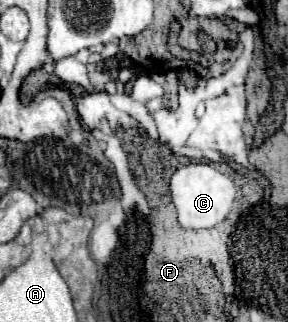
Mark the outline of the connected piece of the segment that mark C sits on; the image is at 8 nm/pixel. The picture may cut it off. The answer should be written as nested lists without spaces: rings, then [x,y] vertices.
[[[212,161],[187,164],[187,166],[179,168],[171,176],[171,192],[173,192],[173,202],[175,202],[177,214],[179,214],[179,224],[183,228],[191,228],[191,230],[211,228],[215,224],[232,222],[233,218],[239,219],[253,205],[259,203],[264,194],[256,180],[238,174],[225,162]]]

